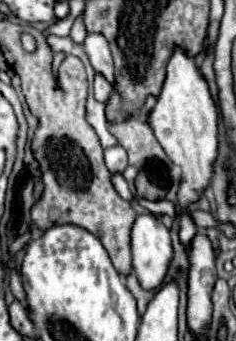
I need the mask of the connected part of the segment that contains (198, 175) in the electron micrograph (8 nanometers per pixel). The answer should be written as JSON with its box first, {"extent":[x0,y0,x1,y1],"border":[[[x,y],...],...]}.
{"extent":[148,49,218,209],"border":[[[176,49],[168,63],[164,89],[158,97],[152,115],[148,117],[148,125],[154,129],[156,139],[160,141],[162,149],[172,159],[172,163],[182,169],[178,201],[180,207],[186,209],[210,185],[212,163],[218,155],[218,113],[210,97],[208,83],[196,69],[194,59],[188,57],[182,49]]]}

